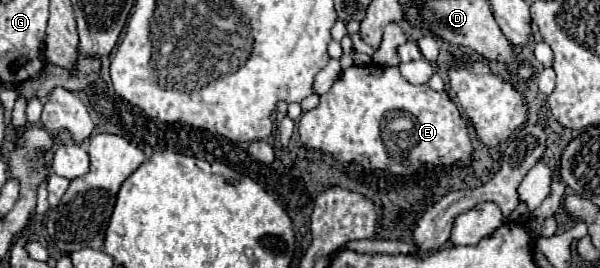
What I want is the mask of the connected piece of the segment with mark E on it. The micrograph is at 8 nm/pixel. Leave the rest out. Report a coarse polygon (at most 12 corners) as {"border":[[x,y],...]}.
{"border":[[342,71],[306,147],[412,175],[472,159],[446,91]]}

